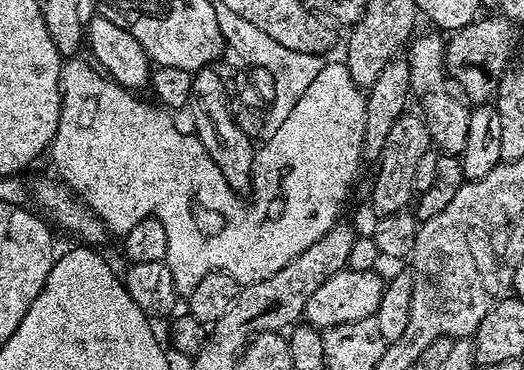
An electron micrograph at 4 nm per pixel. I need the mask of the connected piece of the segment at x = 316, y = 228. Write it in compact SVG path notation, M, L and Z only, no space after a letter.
M80 56L73 57L71 60L65 61L62 66L60 124L56 139L50 147L52 162L56 165L57 172L65 178L63 181L79 195L89 210L93 210L104 221L105 227L111 233L113 230L117 236L123 236L128 233L130 228L134 228L134 224L138 224L138 220L157 218L162 224L162 228L166 228L166 256L164 261L167 262L170 272L174 276L177 295L186 296L189 294L197 286L198 280L202 280L202 276L206 276L211 270L224 270L230 276L234 276L234 280L241 284L266 280L266 276L274 276L274 272L286 268L286 264L290 264L290 260L294 260L299 254L306 252L306 248L310 248L331 226L336 225L338 217L332 213L332 210L342 210L345 205L344 197L348 194L348 185L351 184L352 177L356 174L356 165L362 162L364 129L367 126L365 91L357 86L343 61L325 61L322 72L318 72L314 84L310 84L310 88L306 88L306 92L302 92L302 100L298 100L298 104L294 104L294 112L290 112L290 116L286 116L282 128L278 128L278 132L274 132L274 136L266 139L268 151L264 151L264 148L257 149L256 168L252 171L252 188L250 191L252 206L236 206L236 201L238 201L236 191L230 188L230 184L226 184L226 176L222 176L222 172L218 172L218 164L214 164L214 160L210 160L206 148L200 143L195 133L183 134L172 123L171 117L173 115L171 113L165 112L159 105L153 104L154 106L151 106L150 103L143 102L142 99L138 98L140 96L137 96L133 91L124 89L112 78L101 73L99 69L92 70L93 63L91 61L88 61L89 63L83 62L82 59L83 57Z

